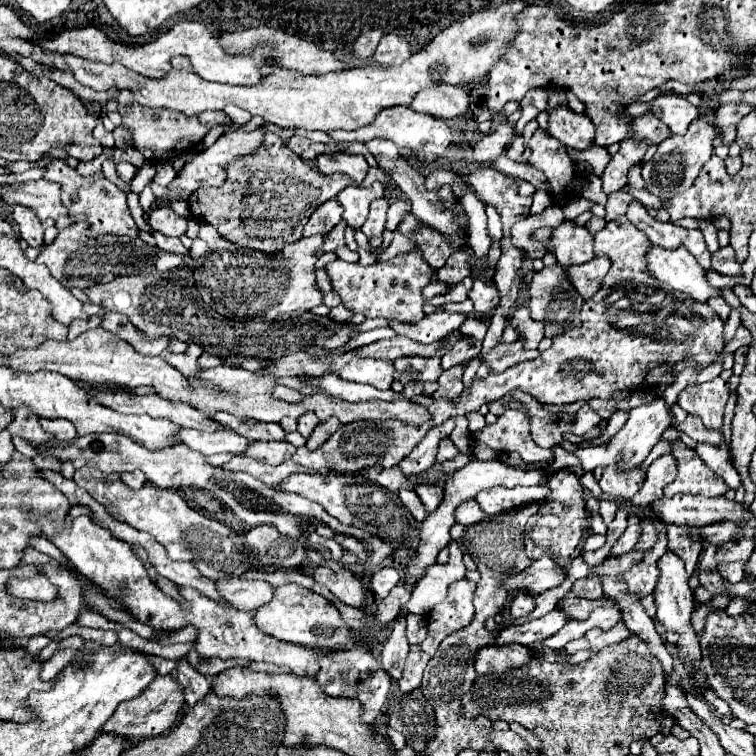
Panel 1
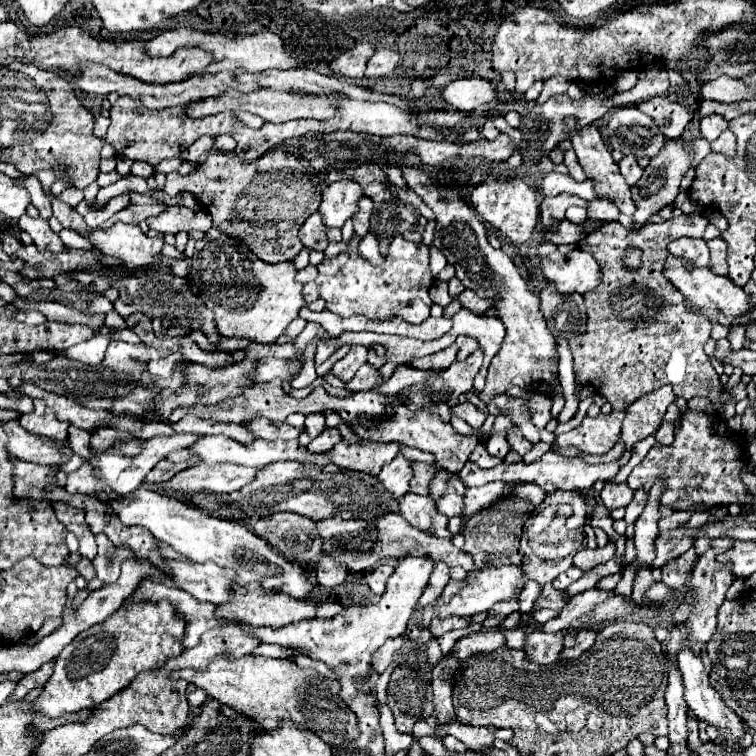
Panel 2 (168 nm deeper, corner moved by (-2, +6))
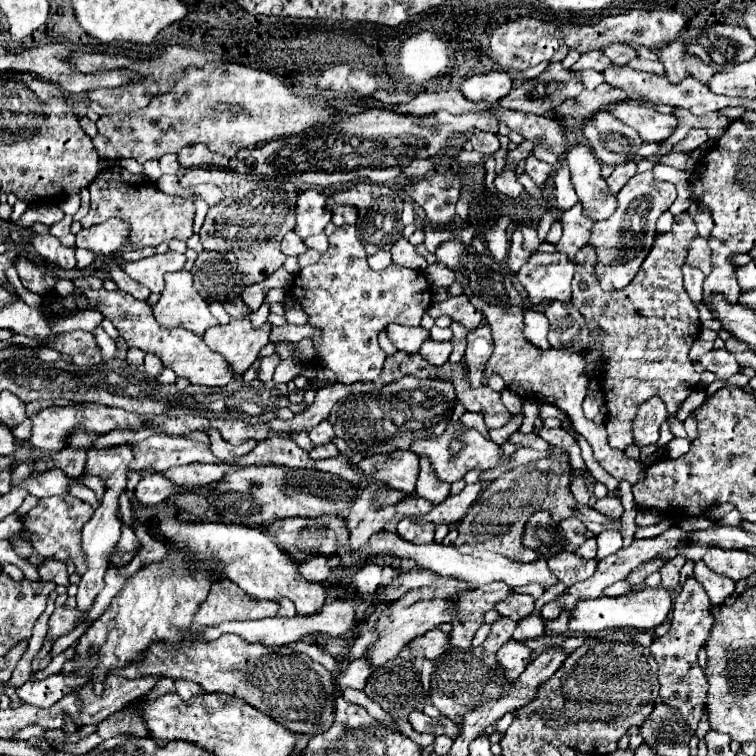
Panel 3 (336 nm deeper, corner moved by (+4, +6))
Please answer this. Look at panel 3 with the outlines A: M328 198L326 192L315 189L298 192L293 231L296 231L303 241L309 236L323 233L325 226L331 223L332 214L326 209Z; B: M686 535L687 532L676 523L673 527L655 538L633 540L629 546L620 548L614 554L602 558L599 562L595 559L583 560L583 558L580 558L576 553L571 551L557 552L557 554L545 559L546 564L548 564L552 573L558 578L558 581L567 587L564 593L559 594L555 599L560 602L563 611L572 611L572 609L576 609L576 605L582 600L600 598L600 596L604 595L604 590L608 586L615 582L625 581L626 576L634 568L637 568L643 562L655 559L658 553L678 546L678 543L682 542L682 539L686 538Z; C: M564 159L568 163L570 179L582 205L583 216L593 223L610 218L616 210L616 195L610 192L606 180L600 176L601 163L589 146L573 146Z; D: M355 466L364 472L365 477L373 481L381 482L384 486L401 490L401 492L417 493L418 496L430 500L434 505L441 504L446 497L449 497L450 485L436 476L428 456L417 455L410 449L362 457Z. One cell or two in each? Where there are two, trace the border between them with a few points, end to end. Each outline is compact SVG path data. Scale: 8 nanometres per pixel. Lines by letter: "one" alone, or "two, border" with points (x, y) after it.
A: one
B: two, border (597, 562), (591, 576), (567, 587)
C: one
D: two, border (418, 455), (418, 474), (415, 478), (415, 492)

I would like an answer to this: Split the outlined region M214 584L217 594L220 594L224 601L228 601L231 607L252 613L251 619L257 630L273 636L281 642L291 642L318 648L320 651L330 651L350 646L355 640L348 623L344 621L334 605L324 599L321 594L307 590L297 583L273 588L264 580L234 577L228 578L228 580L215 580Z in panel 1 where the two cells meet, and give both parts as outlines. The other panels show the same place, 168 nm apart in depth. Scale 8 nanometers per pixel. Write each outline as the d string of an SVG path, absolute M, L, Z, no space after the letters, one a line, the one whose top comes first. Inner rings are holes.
M234 577L228 578L228 580L215 580L214 582L217 594L220 594L224 601L228 601L231 607L237 608L243 612L252 613L258 609L259 606L263 606L264 603L268 603L273 596L273 587L271 584L264 580L247 580L244 578Z
M297 583L274 587L272 599L252 612L251 619L257 630L263 634L273 636L281 642L310 646L320 651L347 647L355 640L348 623L344 621L334 605L324 599L321 594L307 590Z

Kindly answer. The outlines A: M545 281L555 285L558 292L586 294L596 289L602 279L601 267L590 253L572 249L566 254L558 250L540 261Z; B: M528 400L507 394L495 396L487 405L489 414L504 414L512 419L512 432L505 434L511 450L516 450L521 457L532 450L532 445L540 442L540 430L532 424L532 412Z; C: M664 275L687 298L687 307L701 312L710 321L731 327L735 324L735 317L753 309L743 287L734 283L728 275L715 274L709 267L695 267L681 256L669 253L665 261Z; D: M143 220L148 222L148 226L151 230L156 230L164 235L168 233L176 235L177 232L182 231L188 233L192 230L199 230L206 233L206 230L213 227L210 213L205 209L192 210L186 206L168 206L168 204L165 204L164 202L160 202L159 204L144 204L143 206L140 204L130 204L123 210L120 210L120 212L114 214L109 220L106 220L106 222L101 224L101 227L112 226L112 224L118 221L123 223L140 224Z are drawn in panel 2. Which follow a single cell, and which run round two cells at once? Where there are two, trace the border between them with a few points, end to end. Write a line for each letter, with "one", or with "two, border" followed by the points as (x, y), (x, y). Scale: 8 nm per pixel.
A: one
B: two, border (513, 423), (522, 434), (532, 444)
C: one
D: two, border (169, 207), (157, 214), (145, 219)

